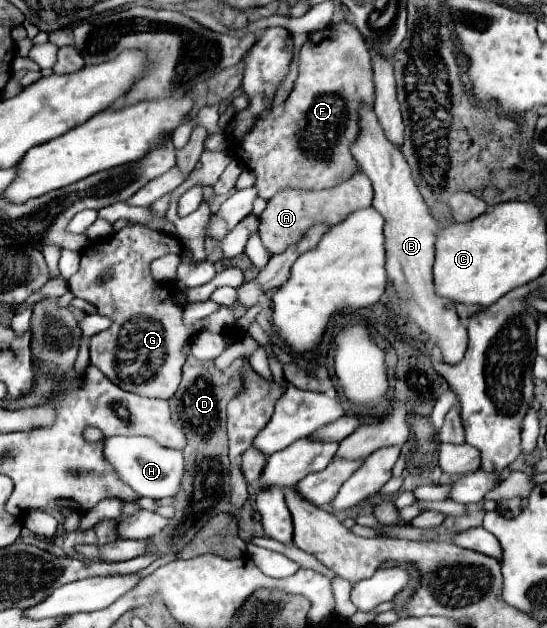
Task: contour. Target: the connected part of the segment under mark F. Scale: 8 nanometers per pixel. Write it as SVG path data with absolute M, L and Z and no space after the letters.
M336 22L322 30L314 30L308 34L308 38L310 40L300 48L298 78L288 98L280 106L270 108L266 116L258 116L254 120L254 126L240 140L235 141L235 157L254 172L254 188L264 200L272 198L280 188L332 188L358 172L358 164L350 148L360 134L362 104L374 106L374 82L368 44L362 38L362 32L350 22Z

